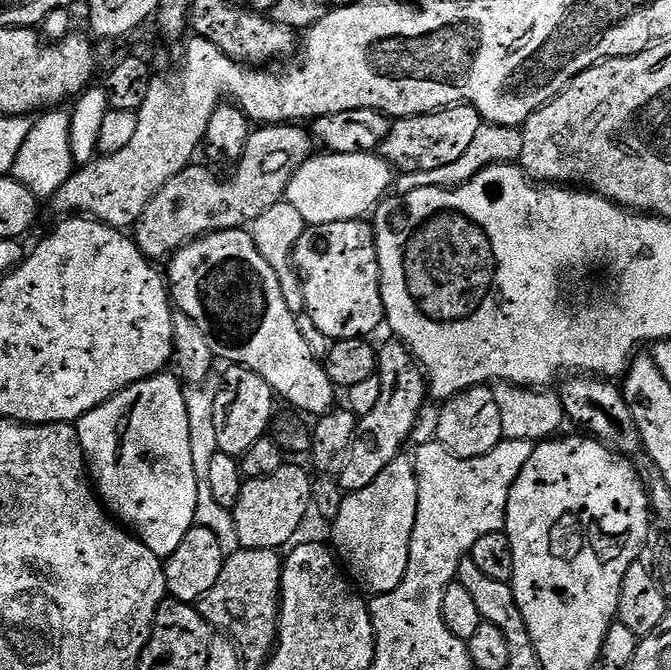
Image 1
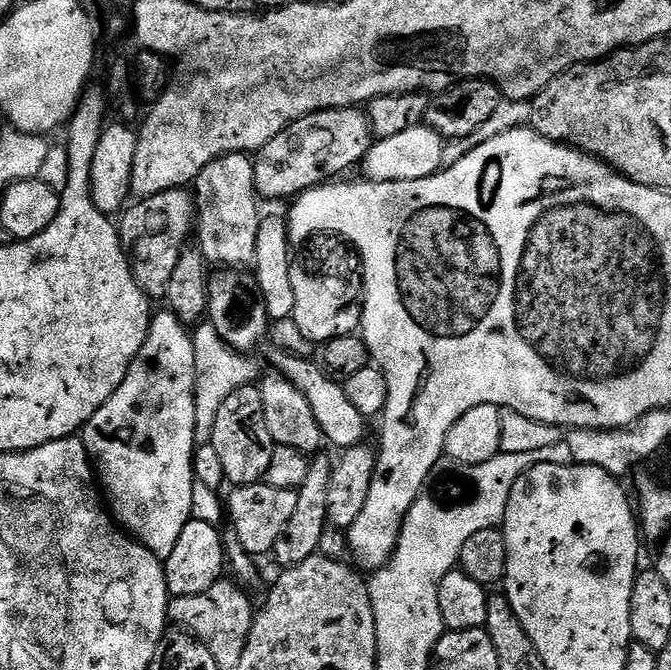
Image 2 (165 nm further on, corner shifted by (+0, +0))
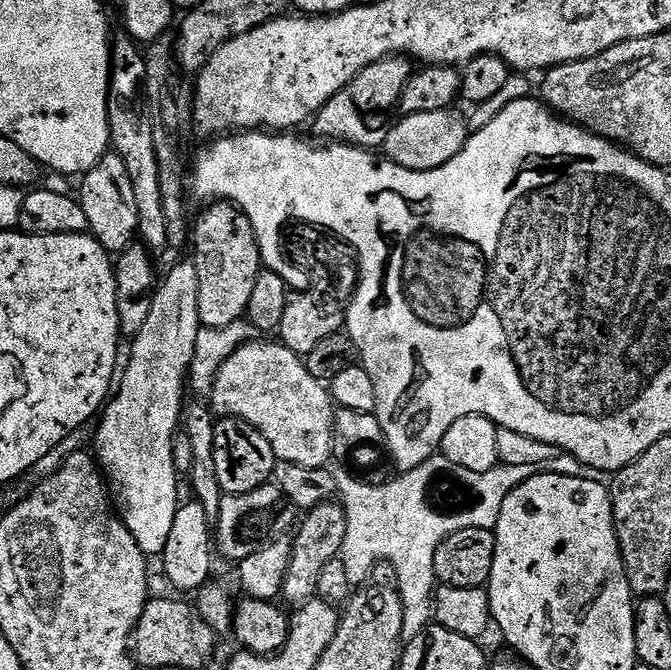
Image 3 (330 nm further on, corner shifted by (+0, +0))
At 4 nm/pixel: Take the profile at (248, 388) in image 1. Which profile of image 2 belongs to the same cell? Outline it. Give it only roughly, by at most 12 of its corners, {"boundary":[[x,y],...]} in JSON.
{"boundary":[[244,385],[218,410],[209,443],[225,481],[259,483],[275,444],[260,391]]}

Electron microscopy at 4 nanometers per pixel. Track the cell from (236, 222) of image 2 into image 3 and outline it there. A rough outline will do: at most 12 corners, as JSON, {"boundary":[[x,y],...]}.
{"boundary":[[212,202],[190,228],[205,328],[245,319],[262,271],[241,208]]}

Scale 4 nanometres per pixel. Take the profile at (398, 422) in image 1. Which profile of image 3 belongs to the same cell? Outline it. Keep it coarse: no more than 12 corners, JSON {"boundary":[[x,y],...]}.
{"boundary":[[319,504],[295,529],[283,599],[299,606],[318,592],[339,557],[346,514]]}

